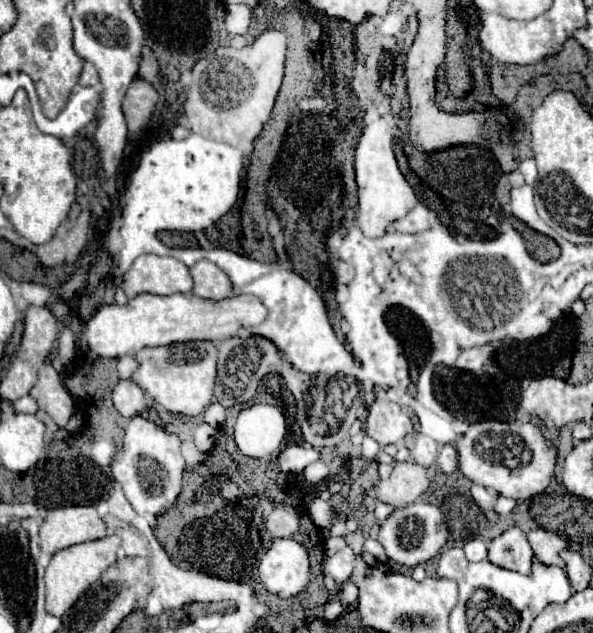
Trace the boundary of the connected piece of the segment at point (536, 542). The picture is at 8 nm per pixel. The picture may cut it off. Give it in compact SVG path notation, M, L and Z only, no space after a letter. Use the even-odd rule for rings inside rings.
M536 528L536 530L528 532L528 542L530 542L530 546L532 546L532 550L540 562L560 566L560 568L566 566L566 562L562 562L562 558L560 558L560 552L570 548L566 538L558 536L556 532Z

